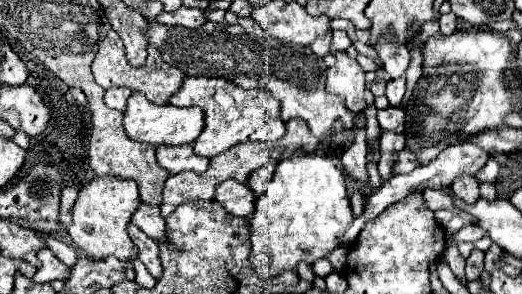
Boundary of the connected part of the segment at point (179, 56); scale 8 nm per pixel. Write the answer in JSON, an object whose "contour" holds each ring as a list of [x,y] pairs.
{"contour":[[[148,21],[146,25],[146,39],[150,45],[154,45],[162,59],[178,69],[184,71],[184,75],[204,75],[204,77],[222,77],[228,79],[240,87],[246,89],[268,89],[282,107],[282,121],[288,119],[304,119],[312,133],[316,137],[326,137],[332,123],[336,119],[344,121],[346,129],[352,129],[354,125],[354,113],[350,113],[344,107],[342,97],[338,95],[330,95],[324,91],[324,73],[326,73],[326,65],[320,57],[316,57],[310,49],[302,49],[296,45],[288,45],[288,43],[280,43],[280,41],[272,41],[272,39],[256,39],[250,35],[228,35],[228,33],[206,33],[204,29],[186,29],[182,25],[162,25],[158,21]]]}

